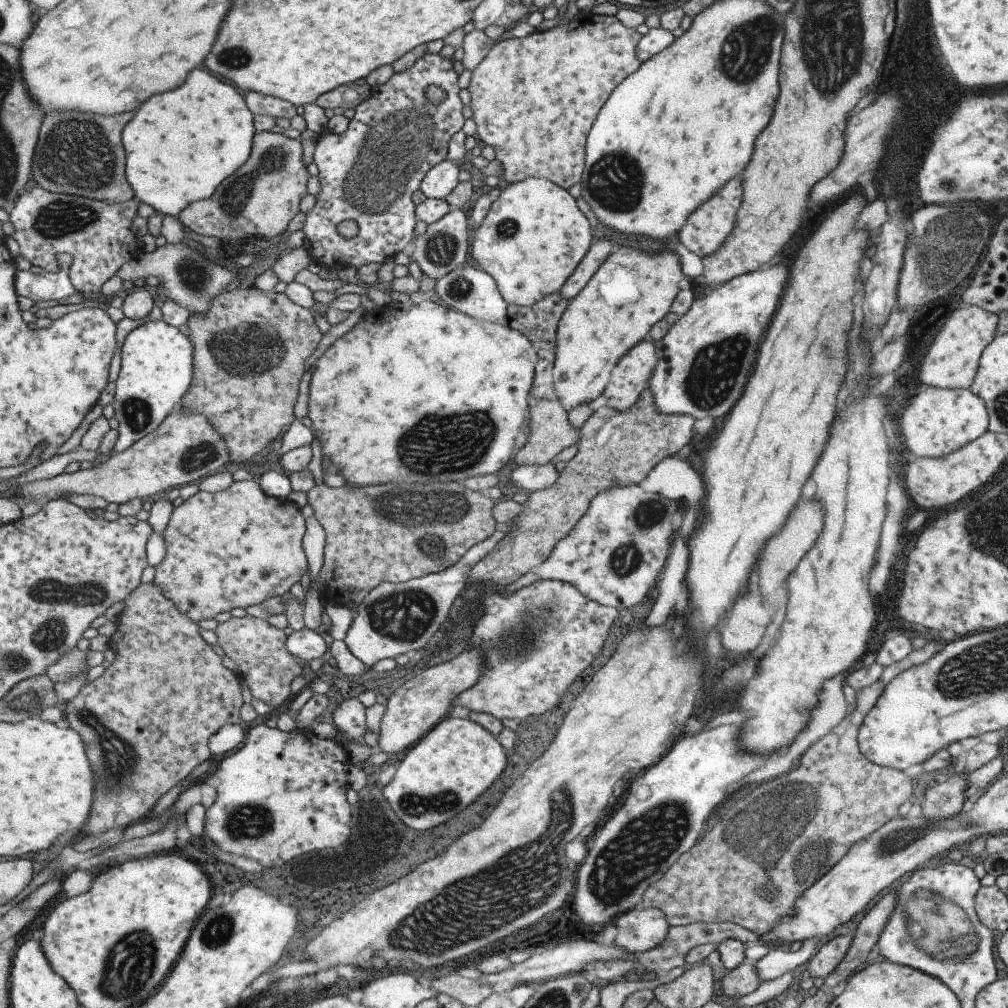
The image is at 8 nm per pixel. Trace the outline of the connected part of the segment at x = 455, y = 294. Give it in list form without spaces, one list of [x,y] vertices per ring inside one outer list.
[[[463,268],[451,272],[447,278],[441,278],[435,288],[437,296],[453,310],[459,310],[465,316],[485,320],[485,322],[495,322],[495,324],[507,324],[511,316],[511,304],[503,298],[503,292],[499,290],[499,284],[495,282],[495,276],[479,270],[479,268]]]

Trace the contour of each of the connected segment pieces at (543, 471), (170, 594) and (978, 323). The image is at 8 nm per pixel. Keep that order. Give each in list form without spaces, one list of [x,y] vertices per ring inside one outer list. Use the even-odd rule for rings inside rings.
[[[553,464],[547,466],[517,466],[517,470],[511,474],[511,482],[521,492],[535,494],[539,490],[547,490],[555,486],[559,480],[559,472]]]
[[[241,480],[229,486],[225,492],[209,494],[199,492],[185,504],[181,504],[171,518],[171,524],[165,532],[167,556],[155,568],[155,586],[183,612],[189,620],[217,620],[221,614],[227,614],[235,608],[259,606],[271,598],[285,596],[309,570],[309,562],[303,550],[305,536],[305,518],[301,508],[291,500],[277,500],[263,492],[261,482]]]
[[[961,306],[953,310],[921,362],[919,368],[921,384],[945,390],[969,390],[979,368],[981,352],[995,336],[997,336],[997,314],[985,312],[977,306],[971,308]]]

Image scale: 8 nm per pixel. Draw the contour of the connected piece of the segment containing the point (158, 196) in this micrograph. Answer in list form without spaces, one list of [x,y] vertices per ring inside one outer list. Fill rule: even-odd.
[[[199,68],[181,88],[151,98],[151,102],[137,112],[135,122],[127,126],[127,134],[123,134],[127,148],[127,180],[131,188],[135,188],[139,202],[151,206],[163,216],[173,216],[179,220],[179,214],[187,210],[187,206],[215,198],[219,186],[223,186],[245,162],[249,162],[255,150],[257,134],[255,114],[239,90],[217,74]]]

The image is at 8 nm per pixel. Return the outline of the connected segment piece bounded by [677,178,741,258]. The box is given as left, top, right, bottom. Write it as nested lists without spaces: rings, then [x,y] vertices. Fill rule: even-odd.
[[[731,178],[729,182],[725,182],[707,202],[703,202],[701,206],[697,206],[685,220],[685,224],[679,228],[677,236],[679,242],[693,252],[695,256],[703,258],[709,256],[715,248],[719,248],[723,242],[727,242],[727,238],[731,236],[731,230],[735,226],[735,210],[741,202],[741,182],[739,178]]]

